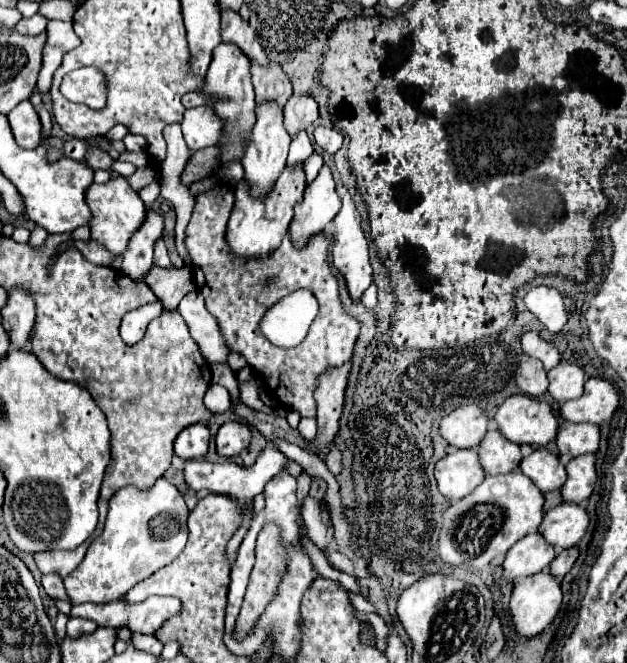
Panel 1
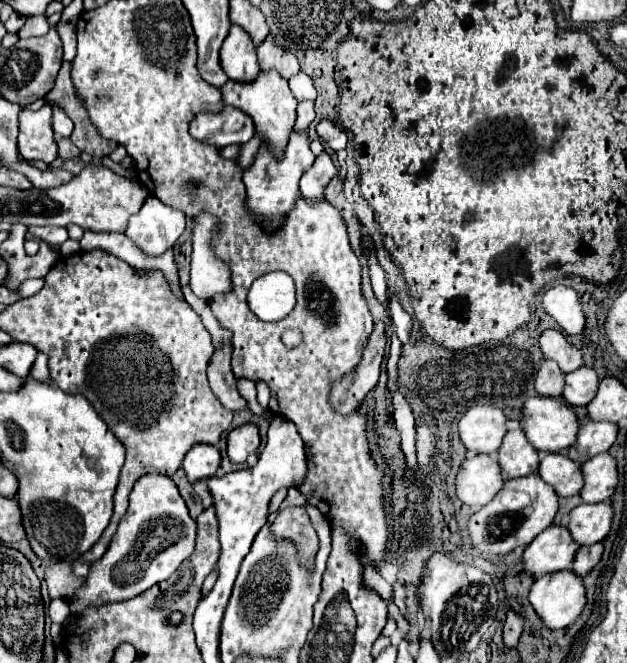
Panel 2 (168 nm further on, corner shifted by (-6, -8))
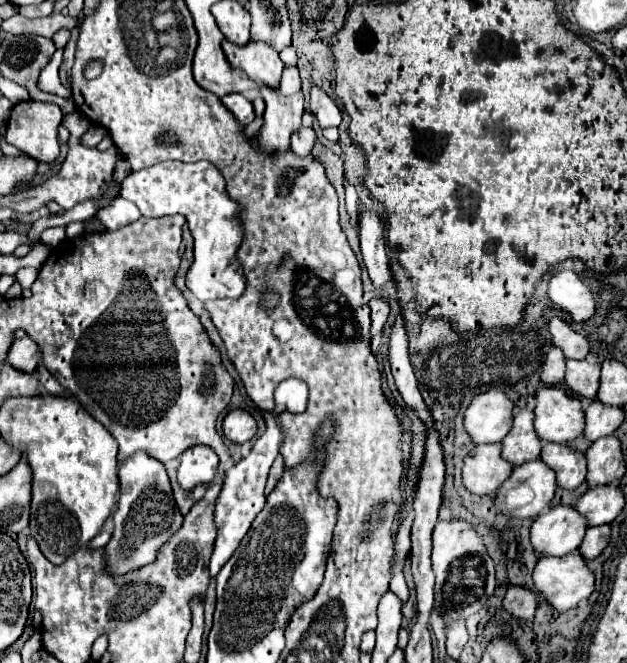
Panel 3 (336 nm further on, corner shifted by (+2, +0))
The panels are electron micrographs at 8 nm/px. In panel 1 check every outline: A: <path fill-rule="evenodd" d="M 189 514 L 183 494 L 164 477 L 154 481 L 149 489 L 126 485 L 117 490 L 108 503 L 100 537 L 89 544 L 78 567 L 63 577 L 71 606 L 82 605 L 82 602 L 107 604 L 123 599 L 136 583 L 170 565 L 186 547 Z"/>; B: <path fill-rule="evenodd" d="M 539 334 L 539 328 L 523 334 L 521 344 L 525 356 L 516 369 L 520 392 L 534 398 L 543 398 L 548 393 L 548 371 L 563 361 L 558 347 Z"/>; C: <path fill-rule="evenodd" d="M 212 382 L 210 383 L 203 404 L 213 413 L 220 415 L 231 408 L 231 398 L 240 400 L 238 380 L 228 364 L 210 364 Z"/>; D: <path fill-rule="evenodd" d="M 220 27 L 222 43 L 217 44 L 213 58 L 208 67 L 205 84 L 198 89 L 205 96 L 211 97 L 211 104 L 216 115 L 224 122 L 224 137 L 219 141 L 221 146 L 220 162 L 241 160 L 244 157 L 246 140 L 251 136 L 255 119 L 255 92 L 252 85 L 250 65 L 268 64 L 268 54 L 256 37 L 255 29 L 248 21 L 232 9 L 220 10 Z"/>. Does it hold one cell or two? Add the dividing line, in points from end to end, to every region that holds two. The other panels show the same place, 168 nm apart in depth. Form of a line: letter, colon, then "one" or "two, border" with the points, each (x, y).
A: one
B: two, border (525, 355), (538, 359), (547, 372)
C: two, border (211, 382), (220, 384), (232, 397)
D: two, border (222, 42), (232, 42), (252, 62)

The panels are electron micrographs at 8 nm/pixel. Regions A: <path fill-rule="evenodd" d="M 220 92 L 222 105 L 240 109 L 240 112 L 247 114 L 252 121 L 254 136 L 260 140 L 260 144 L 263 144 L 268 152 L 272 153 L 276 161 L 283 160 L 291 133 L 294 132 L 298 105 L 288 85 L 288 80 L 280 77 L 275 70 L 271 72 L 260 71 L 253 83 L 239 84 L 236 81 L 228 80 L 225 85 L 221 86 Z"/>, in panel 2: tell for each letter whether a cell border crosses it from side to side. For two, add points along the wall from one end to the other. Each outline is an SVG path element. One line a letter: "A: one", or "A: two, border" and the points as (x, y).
A: one

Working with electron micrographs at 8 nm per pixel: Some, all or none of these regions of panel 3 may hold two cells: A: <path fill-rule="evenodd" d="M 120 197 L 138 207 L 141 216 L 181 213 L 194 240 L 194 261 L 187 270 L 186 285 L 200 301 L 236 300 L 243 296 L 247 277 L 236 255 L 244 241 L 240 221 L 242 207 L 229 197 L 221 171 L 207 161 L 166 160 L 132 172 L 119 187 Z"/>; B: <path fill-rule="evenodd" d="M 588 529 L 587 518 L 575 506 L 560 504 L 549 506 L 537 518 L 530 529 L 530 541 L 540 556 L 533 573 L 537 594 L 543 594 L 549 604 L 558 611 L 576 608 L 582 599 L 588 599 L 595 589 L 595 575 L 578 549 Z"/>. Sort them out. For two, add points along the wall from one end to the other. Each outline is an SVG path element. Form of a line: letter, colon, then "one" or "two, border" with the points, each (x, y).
A: one
B: two, border (577, 550), (571, 550), (560, 556), (540, 556)

